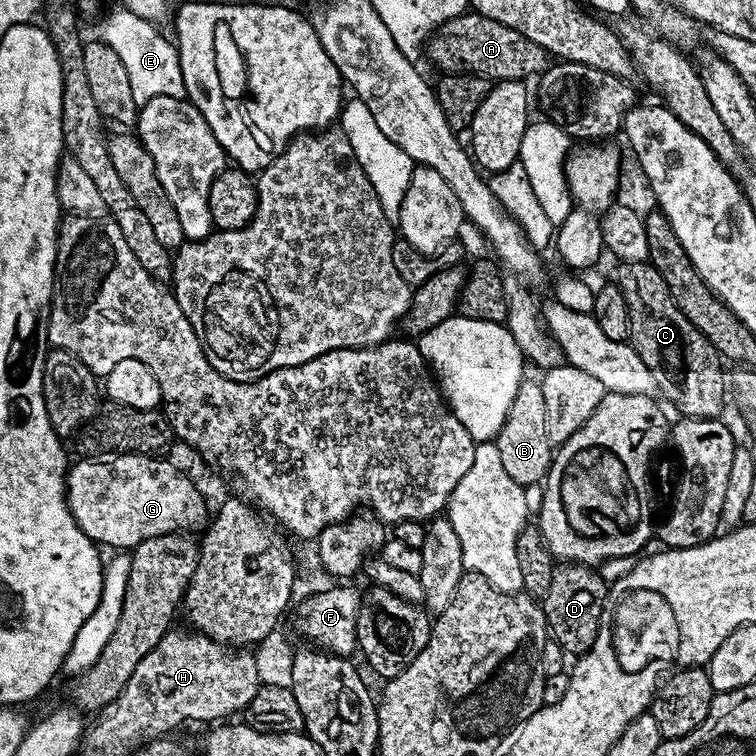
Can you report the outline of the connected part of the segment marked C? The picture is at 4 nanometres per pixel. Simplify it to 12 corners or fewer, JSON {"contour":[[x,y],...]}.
{"contour":[[647,262],[615,265],[628,340],[681,417],[724,408],[722,357]]}

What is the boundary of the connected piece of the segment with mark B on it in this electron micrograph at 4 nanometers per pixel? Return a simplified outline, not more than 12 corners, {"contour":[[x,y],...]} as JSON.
{"contour":[[525,378],[494,443],[514,482],[552,464],[542,386]]}

